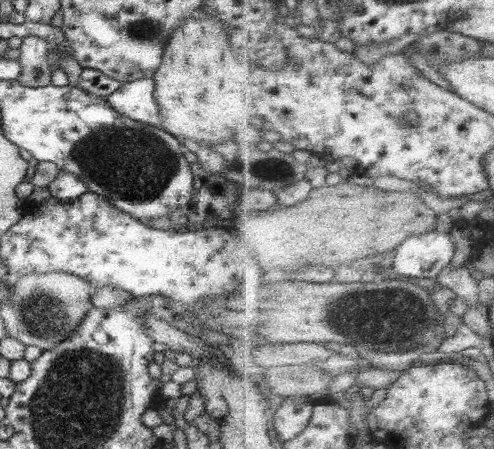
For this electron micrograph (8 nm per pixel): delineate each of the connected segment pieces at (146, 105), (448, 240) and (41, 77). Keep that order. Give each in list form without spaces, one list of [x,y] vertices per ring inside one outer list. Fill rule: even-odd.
[[[140,78],[122,83],[118,90],[105,99],[116,112],[144,124],[159,126],[162,117],[154,90],[153,78]]]
[[[432,231],[408,238],[396,250],[396,274],[401,278],[435,278],[449,266],[458,252],[456,239],[449,233]]]
[[[28,36],[23,39],[22,46],[18,48],[21,68],[19,84],[29,88],[41,88],[52,85],[51,77],[54,69],[48,63],[48,43],[39,37]]]

